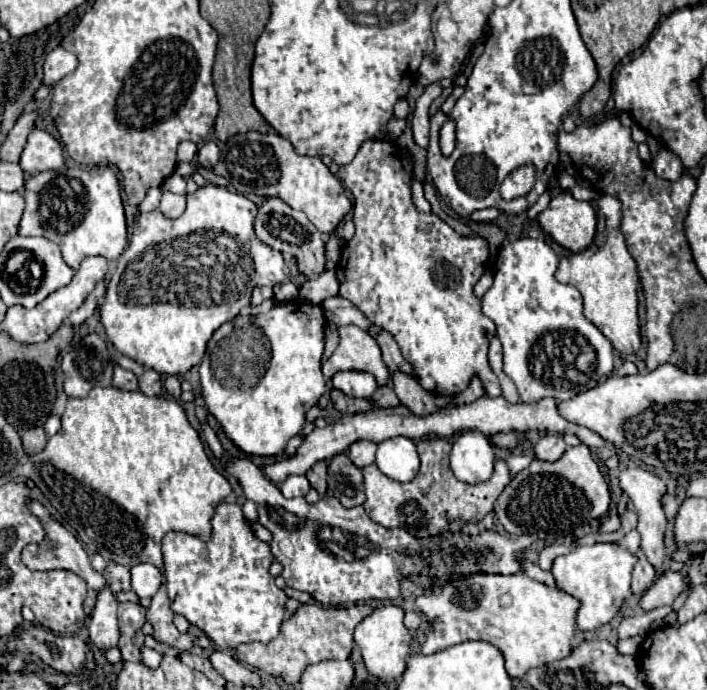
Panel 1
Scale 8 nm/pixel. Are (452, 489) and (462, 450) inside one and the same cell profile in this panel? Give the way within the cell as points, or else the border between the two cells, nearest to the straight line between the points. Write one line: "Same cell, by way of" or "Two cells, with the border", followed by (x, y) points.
Two cells, with the border (452, 440), (450, 468), (460, 482), (471, 485), (488, 482), (494, 473), (494, 464), (497, 457)

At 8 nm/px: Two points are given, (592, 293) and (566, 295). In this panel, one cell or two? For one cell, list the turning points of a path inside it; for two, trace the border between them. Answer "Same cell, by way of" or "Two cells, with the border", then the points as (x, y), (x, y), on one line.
Two cells, with the border (560, 257), (558, 269), (555, 273), (556, 280), (574, 286), (574, 288), (580, 291), (583, 298), (584, 316), (610, 340), (615, 352)

